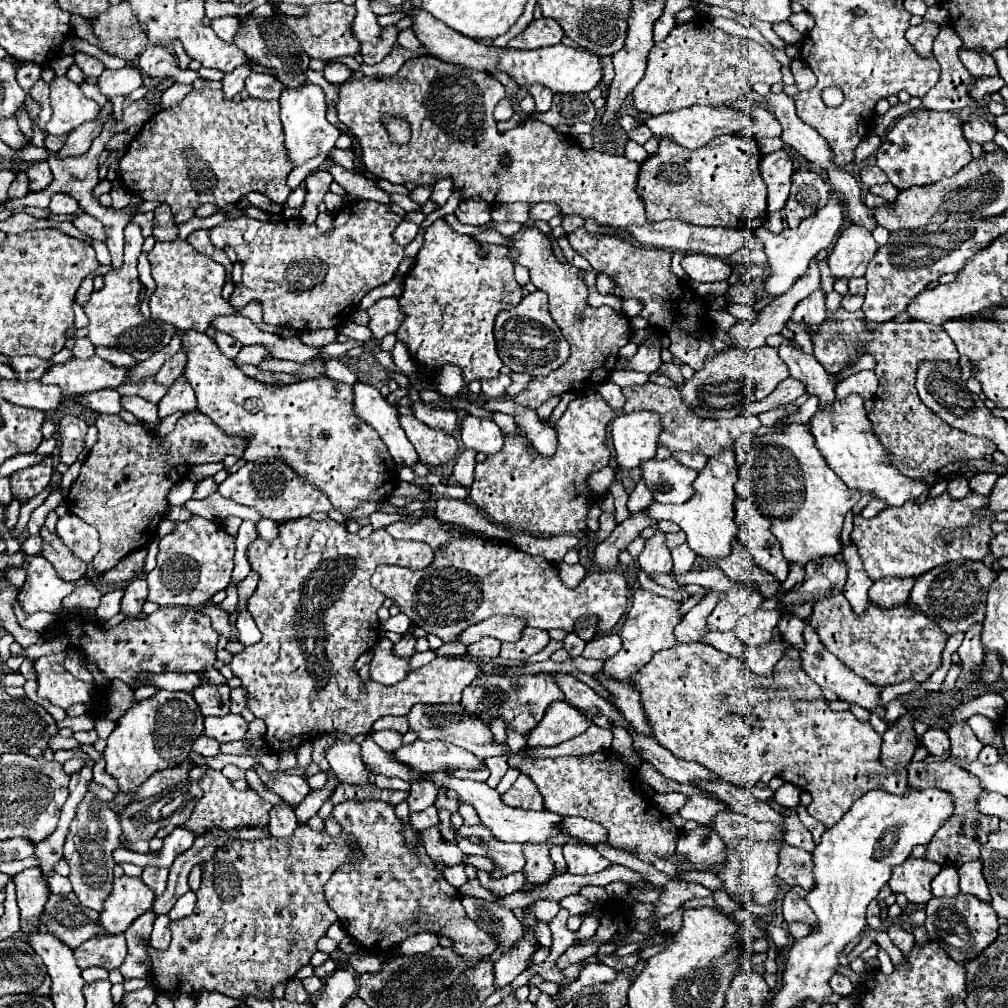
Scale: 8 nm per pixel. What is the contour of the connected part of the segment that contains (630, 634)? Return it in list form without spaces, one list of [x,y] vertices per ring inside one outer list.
[[[637,590],[633,594],[631,610],[627,612],[627,618],[625,618],[623,626],[619,628],[619,636],[623,640],[623,646],[613,658],[605,660],[603,670],[597,672],[593,676],[593,680],[597,684],[601,684],[601,678],[605,678],[605,676],[617,678],[617,680],[623,680],[623,682],[631,680],[631,676],[637,674],[637,670],[641,670],[641,666],[645,666],[645,662],[649,662],[655,652],[675,646],[677,640],[673,638],[673,628],[679,624],[679,620],[681,620],[679,618],[679,602],[675,602],[671,598],[657,596],[653,592]]]

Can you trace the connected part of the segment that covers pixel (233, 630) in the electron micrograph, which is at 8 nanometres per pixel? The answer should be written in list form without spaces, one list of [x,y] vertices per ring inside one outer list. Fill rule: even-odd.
[[[209,602],[209,604],[205,604],[205,606],[201,608],[201,612],[207,614],[207,616],[211,618],[213,630],[215,630],[219,636],[225,636],[229,642],[231,642],[233,638],[239,638],[239,630],[237,630],[237,626],[229,622],[229,612],[221,610],[221,604],[213,604],[213,602]]]

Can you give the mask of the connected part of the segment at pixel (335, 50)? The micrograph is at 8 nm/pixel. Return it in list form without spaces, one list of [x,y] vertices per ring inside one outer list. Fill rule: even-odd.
[[[343,2],[319,3],[306,7],[305,16],[285,16],[277,14],[277,18],[289,26],[297,38],[303,44],[303,50],[309,58],[319,58],[323,62],[327,60],[337,60],[345,56],[357,56],[361,50],[361,42],[357,42],[353,34],[353,18],[356,15],[354,5],[345,5]]]

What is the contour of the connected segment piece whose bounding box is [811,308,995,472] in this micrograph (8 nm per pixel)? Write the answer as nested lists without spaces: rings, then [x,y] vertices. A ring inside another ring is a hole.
[[[843,308],[829,320],[821,324],[821,328],[811,336],[815,352],[813,356],[821,362],[821,366],[835,374],[849,366],[853,360],[865,354],[875,356],[879,390],[875,394],[875,406],[869,412],[869,420],[873,424],[873,432],[877,440],[893,454],[893,464],[901,470],[927,470],[939,472],[949,464],[963,464],[969,460],[985,458],[995,452],[995,446],[987,438],[969,436],[957,428],[945,424],[937,414],[933,414],[917,396],[915,378],[917,366],[925,360],[947,360],[951,364],[959,362],[959,352],[955,350],[951,338],[945,334],[941,326],[929,326],[925,322],[881,322],[875,330],[865,328],[865,318],[861,312],[849,314]]]

